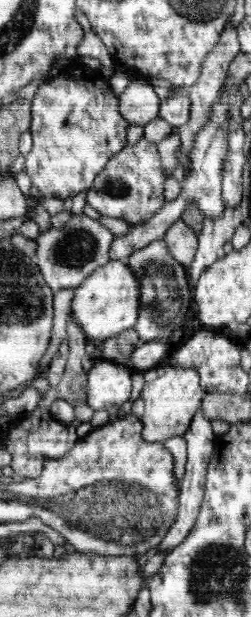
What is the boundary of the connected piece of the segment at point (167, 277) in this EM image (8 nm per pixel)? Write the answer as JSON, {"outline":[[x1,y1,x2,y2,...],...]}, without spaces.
{"outline":[[163,238,132,252,125,262,134,269,134,275,140,283,140,314,134,326,135,332,143,344,154,341,168,342,169,338,188,323,190,316,196,316,193,291,188,282,186,267,170,254]]}

